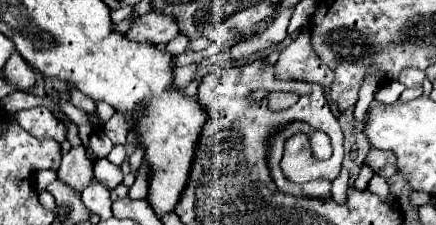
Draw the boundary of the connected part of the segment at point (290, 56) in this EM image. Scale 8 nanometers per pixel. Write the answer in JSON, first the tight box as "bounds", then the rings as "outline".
{"bounds":[275,30,333,88],"outline":[[[301,30],[291,44],[281,52],[279,60],[275,62],[279,78],[291,80],[305,80],[317,82],[329,88],[333,84],[333,70],[321,62],[311,46],[309,30]]]}

